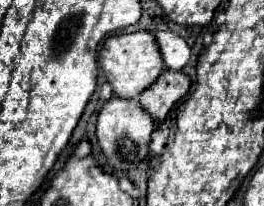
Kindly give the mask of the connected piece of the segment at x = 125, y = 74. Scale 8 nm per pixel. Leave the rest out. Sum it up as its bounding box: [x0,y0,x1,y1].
[99,30,163,100]

